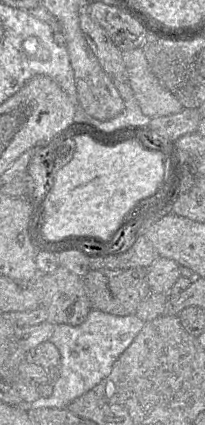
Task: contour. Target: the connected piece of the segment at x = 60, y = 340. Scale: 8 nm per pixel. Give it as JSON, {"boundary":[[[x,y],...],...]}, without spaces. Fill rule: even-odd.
{"boundary":[[[92,309],[85,321],[78,326],[55,325],[50,341],[55,344],[61,354],[60,376],[53,383],[54,391],[50,397],[40,397],[32,404],[26,405],[66,408],[111,373],[116,360],[132,344],[144,325],[145,321],[135,314],[113,315],[97,309]]]}

